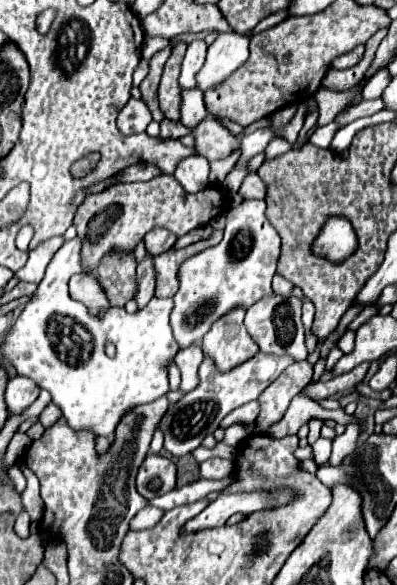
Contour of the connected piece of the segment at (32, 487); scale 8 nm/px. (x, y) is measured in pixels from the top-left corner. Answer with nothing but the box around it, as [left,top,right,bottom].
[16,458,42,520]

